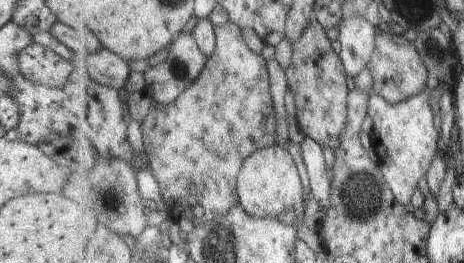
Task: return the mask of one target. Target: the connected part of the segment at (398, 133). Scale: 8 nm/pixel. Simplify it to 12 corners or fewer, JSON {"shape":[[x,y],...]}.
{"shape":[[429,91],[371,99],[373,136],[402,204],[440,153]]}

